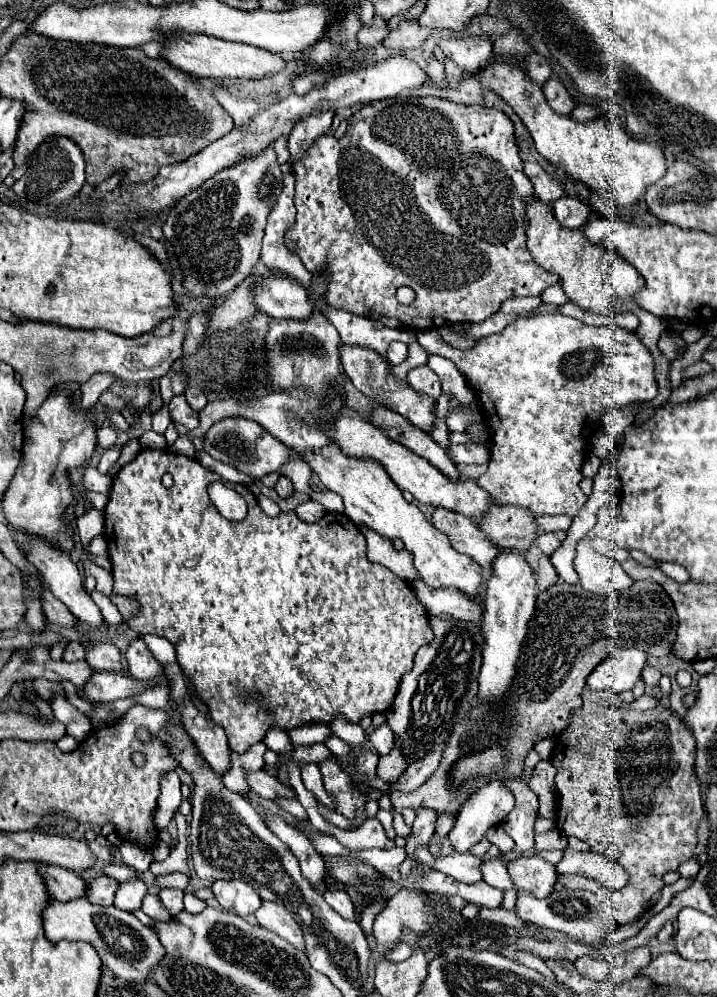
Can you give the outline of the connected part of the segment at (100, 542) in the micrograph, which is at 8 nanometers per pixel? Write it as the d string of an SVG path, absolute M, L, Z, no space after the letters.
M102 535L94 537L87 549L92 556L106 556L106 541Z

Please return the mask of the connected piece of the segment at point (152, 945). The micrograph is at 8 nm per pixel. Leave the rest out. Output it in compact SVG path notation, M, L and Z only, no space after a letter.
M84 897L66 903L48 901L48 905L42 909L42 927L44 935L52 943L58 943L62 939L88 941L92 947L96 947L96 953L100 955L102 963L112 973L116 973L116 977L122 977L126 981L146 981L150 977L152 965L156 965L156 961L164 957L164 947L160 945L156 933L152 933L152 927L142 925L128 911L92 905Z

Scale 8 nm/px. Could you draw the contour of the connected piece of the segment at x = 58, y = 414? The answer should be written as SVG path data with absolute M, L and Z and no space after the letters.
M60 391L50 395L38 409L36 419L26 429L28 443L22 451L22 465L18 467L6 495L2 499L2 509L10 525L16 529L30 531L34 535L48 537L62 551L72 549L72 531L62 521L62 513L72 501L68 471L84 465L96 447L96 427L90 415L76 415L72 411L72 399L68 393Z

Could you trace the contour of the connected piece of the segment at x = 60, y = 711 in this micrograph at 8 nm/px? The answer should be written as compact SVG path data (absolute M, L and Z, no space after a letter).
M54 695L50 701L50 707L54 711L54 717L66 725L66 733L76 737L78 741L82 741L92 731L88 717L80 713L74 705L70 705L64 695Z

